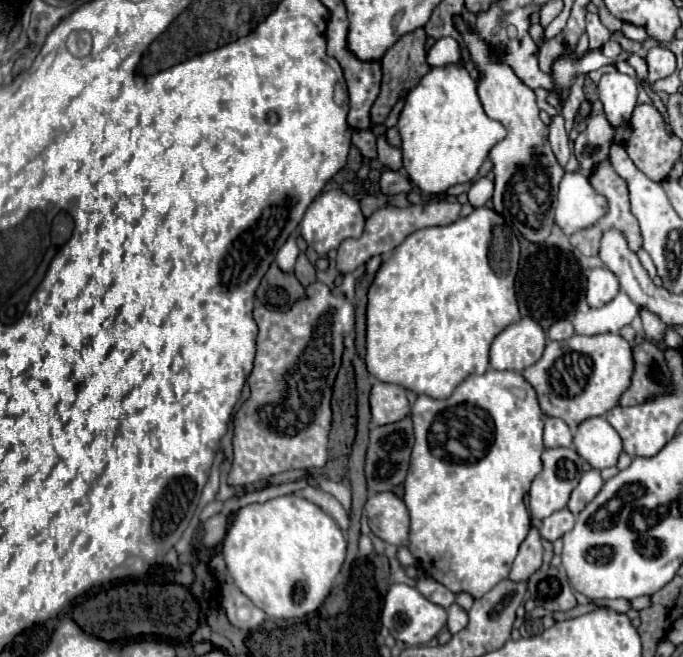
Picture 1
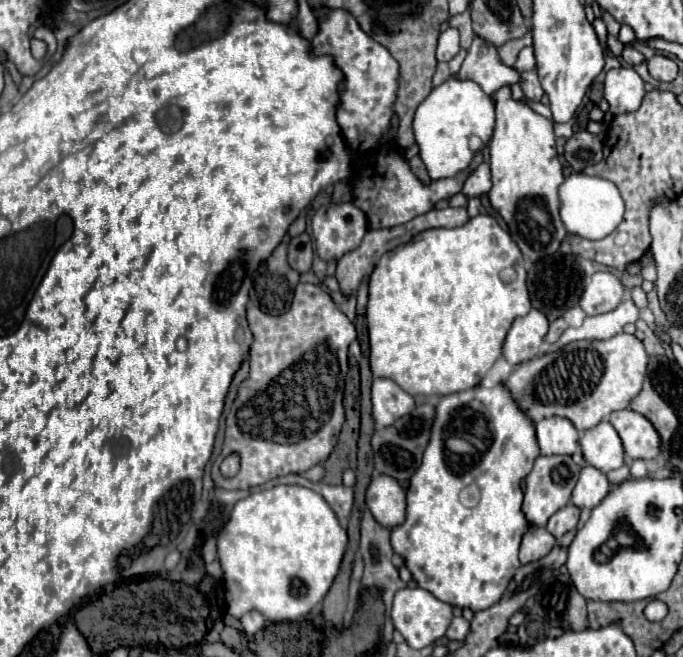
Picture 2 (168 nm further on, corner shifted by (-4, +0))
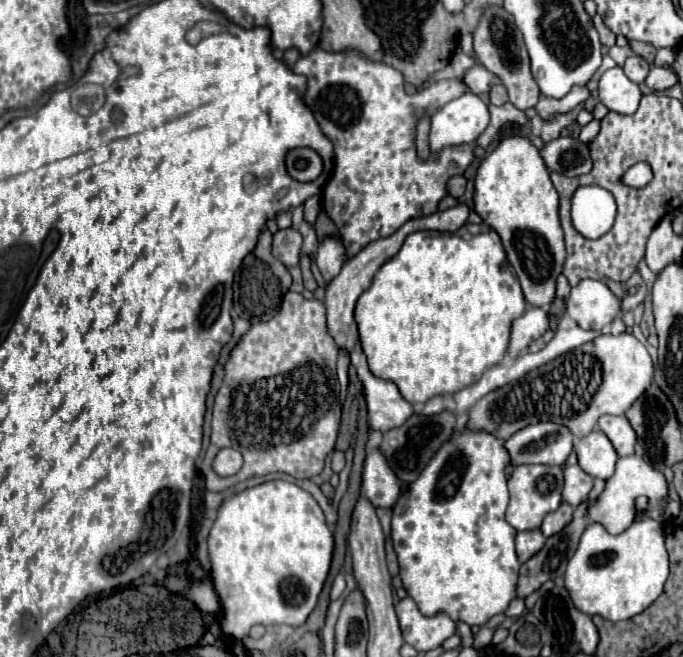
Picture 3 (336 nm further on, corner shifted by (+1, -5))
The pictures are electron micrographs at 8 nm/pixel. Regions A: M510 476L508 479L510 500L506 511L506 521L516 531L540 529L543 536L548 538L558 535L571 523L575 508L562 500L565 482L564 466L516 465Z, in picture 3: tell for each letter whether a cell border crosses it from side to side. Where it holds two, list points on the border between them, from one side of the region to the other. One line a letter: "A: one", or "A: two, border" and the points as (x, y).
A: two, border (563, 501), (556, 509), (552, 510), (542, 519), (540, 528)

